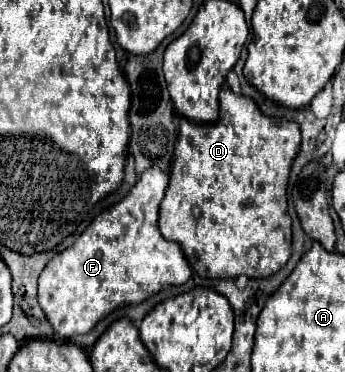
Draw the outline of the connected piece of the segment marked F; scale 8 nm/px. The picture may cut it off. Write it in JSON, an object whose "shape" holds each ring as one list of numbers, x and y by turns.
{"shape":[[157,167,147,169,127,197,97,215,75,245,53,257,43,269,37,299,59,339,85,335,117,307,139,305,169,285,187,283,191,267,181,247,165,241,157,227,159,203,167,183,167,173]]}

